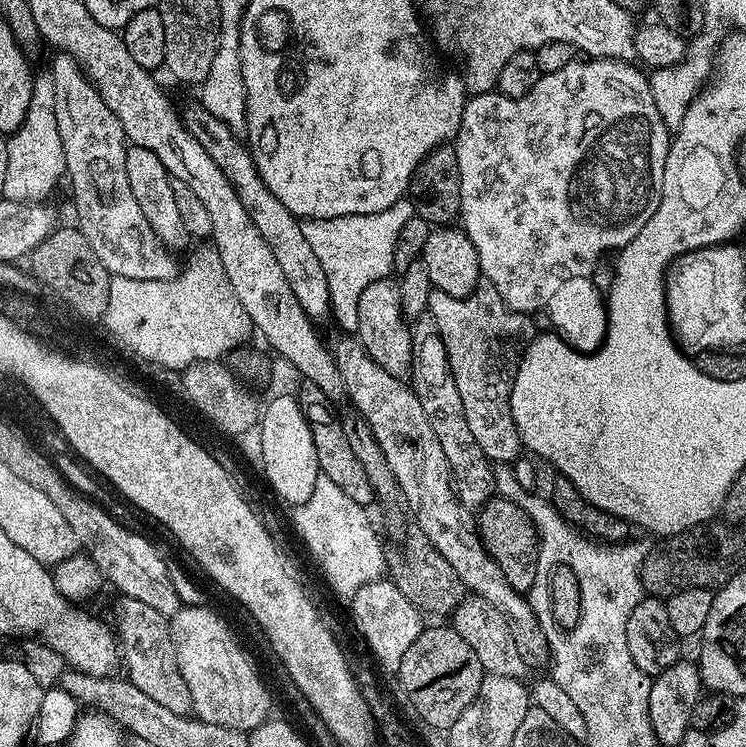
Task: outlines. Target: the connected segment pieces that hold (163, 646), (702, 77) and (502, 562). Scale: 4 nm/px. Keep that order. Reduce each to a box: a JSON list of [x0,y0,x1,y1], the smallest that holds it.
[[114,596,192,716],[649,12,730,134],[478,494,540,594]]

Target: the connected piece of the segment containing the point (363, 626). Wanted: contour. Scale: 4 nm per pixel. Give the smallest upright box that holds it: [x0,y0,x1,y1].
[350,578,422,669]

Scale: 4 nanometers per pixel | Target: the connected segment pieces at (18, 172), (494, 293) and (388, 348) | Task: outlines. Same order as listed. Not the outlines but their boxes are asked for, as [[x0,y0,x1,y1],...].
[[3,71,65,203],[427,279,534,462],[358,278,412,377]]

